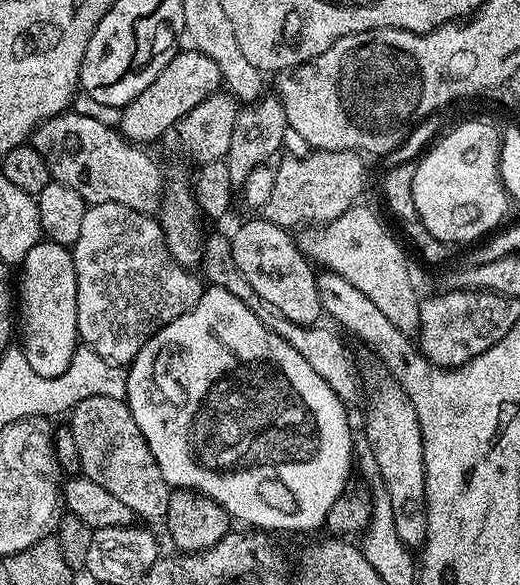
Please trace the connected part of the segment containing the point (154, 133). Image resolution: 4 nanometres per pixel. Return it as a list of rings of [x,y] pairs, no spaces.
[[[187,48],[185,52],[175,52],[164,71],[160,71],[160,75],[156,75],[156,79],[152,79],[152,83],[148,83],[148,87],[144,87],[144,91],[121,110],[120,133],[127,141],[139,147],[149,146],[149,141],[157,142],[179,119],[188,115],[192,107],[219,92],[223,84],[220,67],[216,67],[208,55],[195,49]]]

